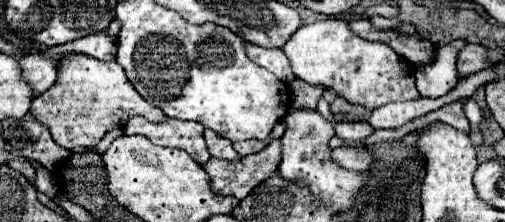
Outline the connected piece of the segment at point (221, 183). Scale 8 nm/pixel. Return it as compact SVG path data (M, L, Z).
M273 139L259 153L241 157L241 161L209 159L203 169L209 177L209 185L217 195L231 195L245 199L251 189L277 171L281 163L281 139Z

